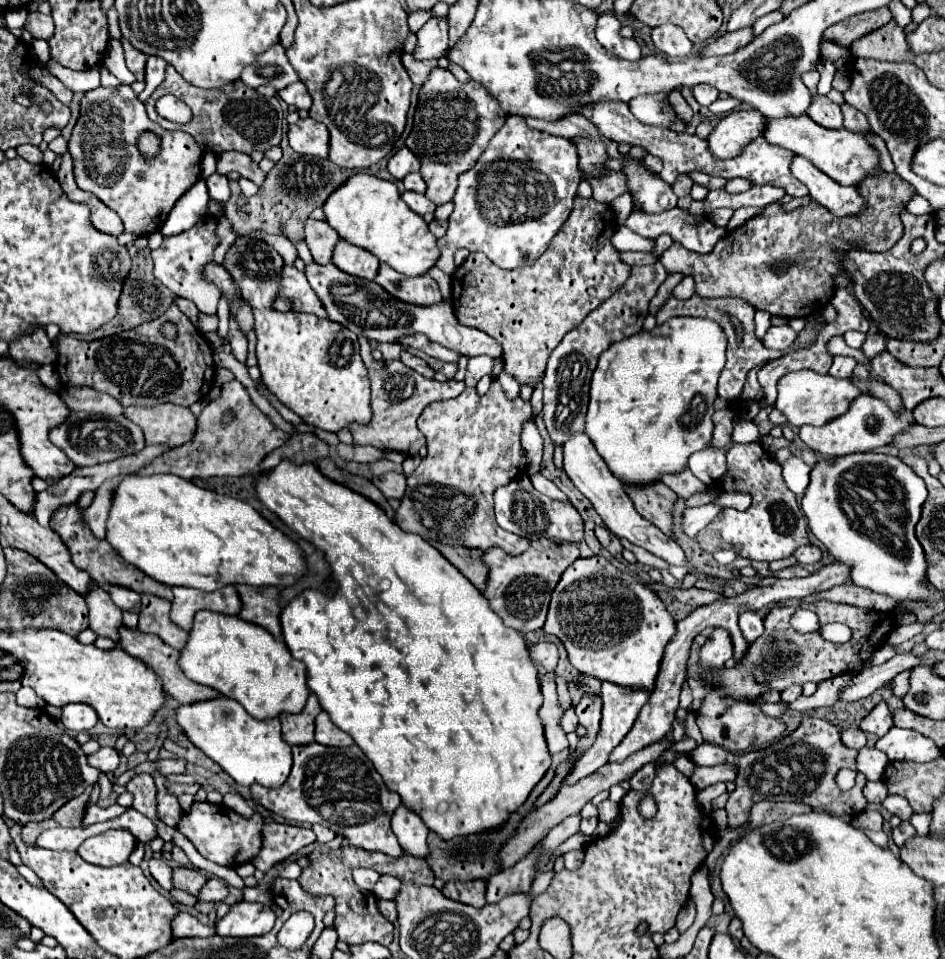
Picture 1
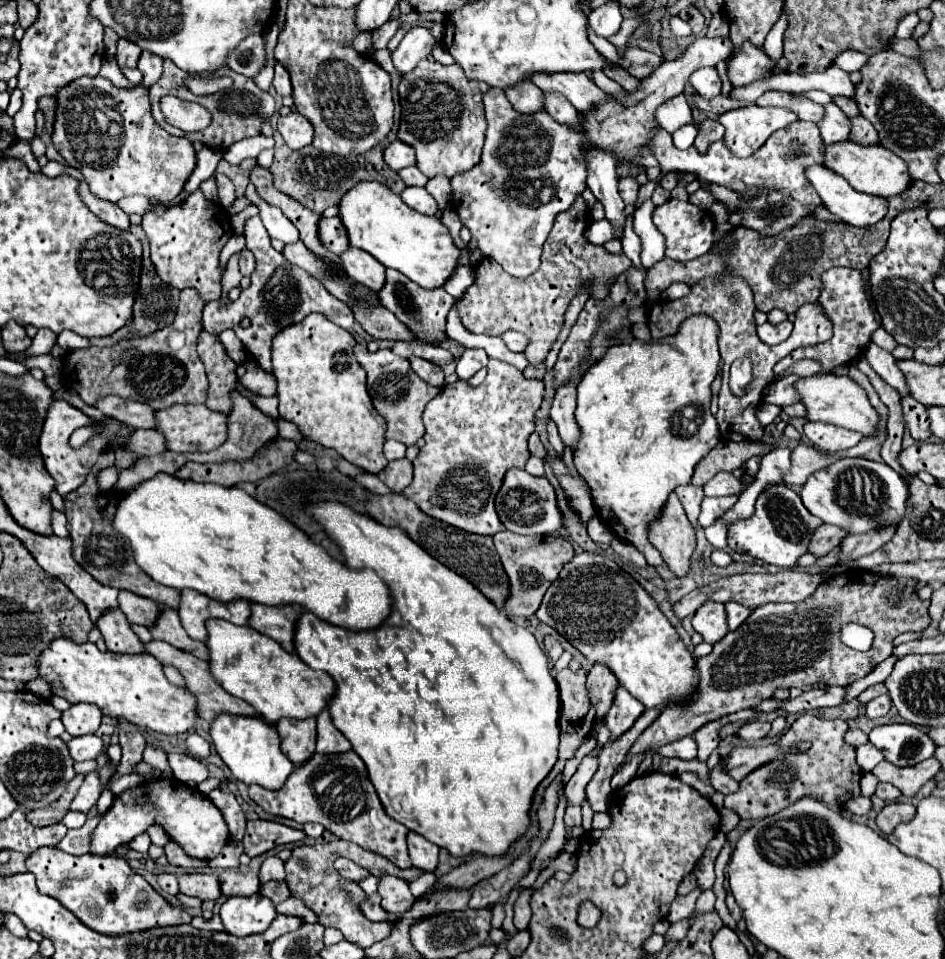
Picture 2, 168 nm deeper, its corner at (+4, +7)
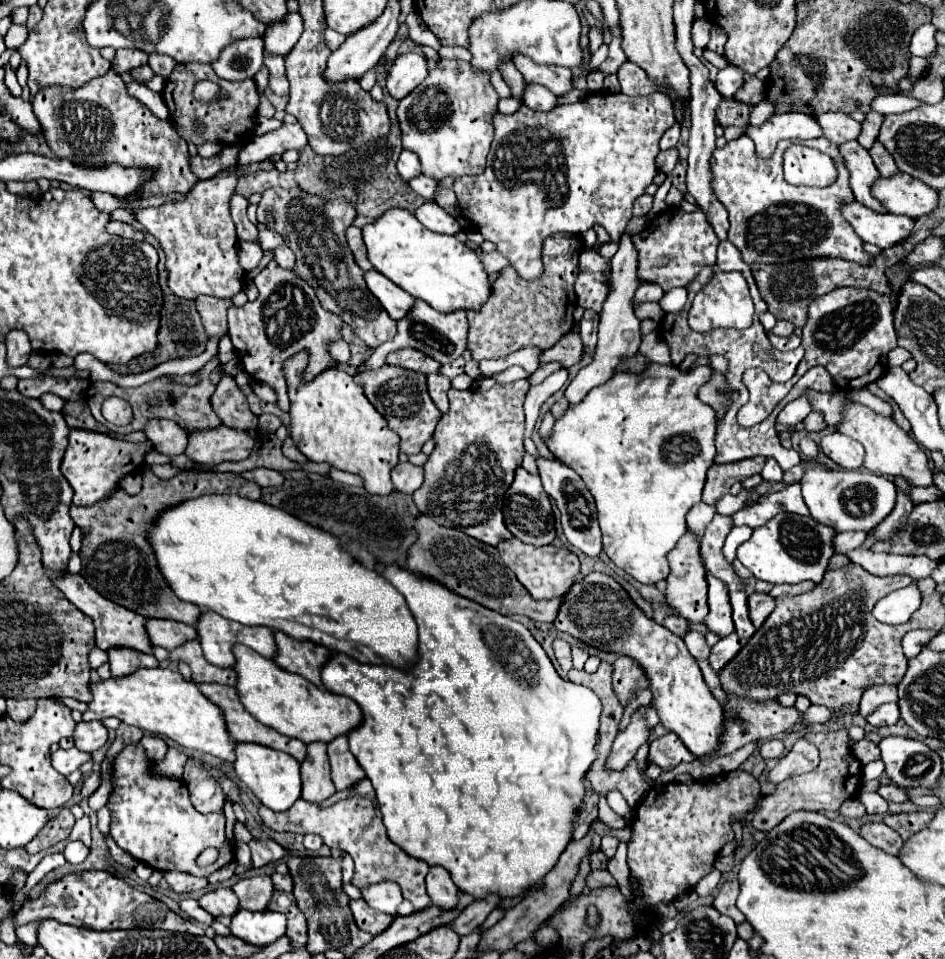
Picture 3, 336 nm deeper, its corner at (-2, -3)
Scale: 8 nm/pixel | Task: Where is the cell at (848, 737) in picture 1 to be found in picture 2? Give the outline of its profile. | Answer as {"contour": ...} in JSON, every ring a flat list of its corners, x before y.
{"contour":[[850,728,848,734,846,734,846,742,848,742,850,746,858,748,858,746,862,746,862,744,868,742,868,734,864,734,864,732,858,730,858,728]]}

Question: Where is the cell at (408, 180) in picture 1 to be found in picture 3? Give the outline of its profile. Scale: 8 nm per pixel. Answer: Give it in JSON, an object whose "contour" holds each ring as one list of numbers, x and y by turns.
{"contour":[[420,174,420,176,412,178,408,184,410,184,410,188,412,188,416,194,420,194,420,196,426,198,426,200,432,200,434,188,436,188,436,180,432,180,432,178]]}

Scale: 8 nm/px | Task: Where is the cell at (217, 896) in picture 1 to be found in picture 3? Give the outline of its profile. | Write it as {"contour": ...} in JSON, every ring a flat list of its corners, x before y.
{"contour":[[248,876,238,880,232,886,234,894,240,900,240,908,246,910,266,910,274,886,272,886,272,878,270,876]]}

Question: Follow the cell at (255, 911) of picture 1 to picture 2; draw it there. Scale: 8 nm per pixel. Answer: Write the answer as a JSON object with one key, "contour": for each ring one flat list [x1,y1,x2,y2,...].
{"contour":[[254,894,254,896,234,896,228,898,220,908,220,918,228,934,234,936,252,936,264,932,272,920,278,916,272,900]]}

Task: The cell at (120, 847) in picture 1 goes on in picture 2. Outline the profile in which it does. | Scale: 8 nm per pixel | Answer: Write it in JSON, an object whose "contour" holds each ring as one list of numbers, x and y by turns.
{"contour":[[156,778,150,782,142,782,132,790,124,790,118,794,108,808,106,816,100,820,92,838,92,854,110,854,120,844,128,844,138,834,144,834,148,826,160,824,164,832,174,840,182,850,200,860,212,860,226,846,230,832,224,822,222,812,196,788,188,788,176,778]]}

